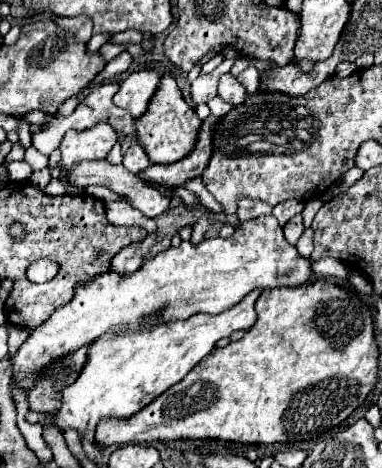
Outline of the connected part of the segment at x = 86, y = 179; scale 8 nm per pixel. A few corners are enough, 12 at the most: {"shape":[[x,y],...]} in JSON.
{"shape":[[84,161],[72,185],[104,185],[146,217],[170,211],[170,197],[122,165]]}

